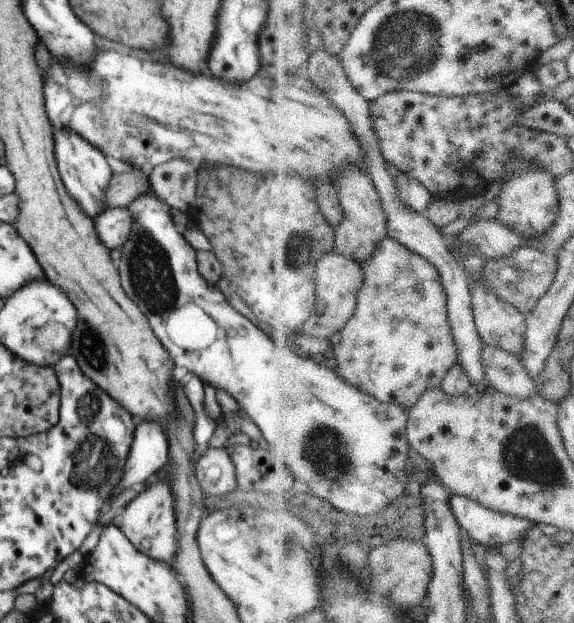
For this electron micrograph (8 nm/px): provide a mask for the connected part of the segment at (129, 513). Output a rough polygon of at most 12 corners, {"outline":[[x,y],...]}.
{"outline":[[171,482],[140,490],[116,525],[171,566],[179,547]]}

